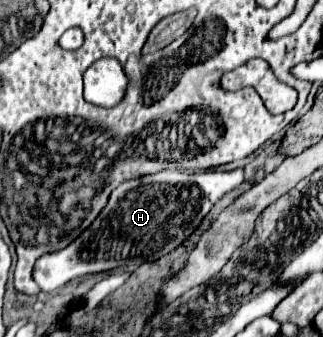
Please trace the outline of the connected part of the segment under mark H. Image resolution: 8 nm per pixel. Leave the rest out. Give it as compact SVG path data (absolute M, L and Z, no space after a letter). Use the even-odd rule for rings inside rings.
M167 169L153 175L141 175L123 181L113 193L109 195L107 205L97 215L97 219L65 249L45 253L37 259L33 267L33 279L45 293L53 293L57 289L63 289L71 279L91 275L91 273L103 273L111 271L115 267L139 267L145 261L157 261L159 257L171 253L177 249L203 221L203 217L211 211L211 207L229 191L237 189L245 181L243 169L233 171L179 171L179 169Z

